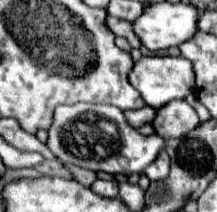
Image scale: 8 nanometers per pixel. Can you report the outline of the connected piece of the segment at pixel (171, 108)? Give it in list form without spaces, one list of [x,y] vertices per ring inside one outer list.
[[[171,101],[169,105],[163,105],[161,109],[157,109],[151,125],[161,137],[169,139],[169,137],[183,137],[197,123],[199,123],[199,117],[187,101]]]

